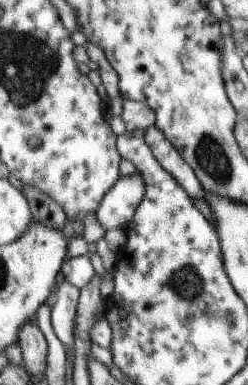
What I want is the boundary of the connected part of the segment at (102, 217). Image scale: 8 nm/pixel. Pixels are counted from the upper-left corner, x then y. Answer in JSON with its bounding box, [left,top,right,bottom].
[95,173,146,230]

